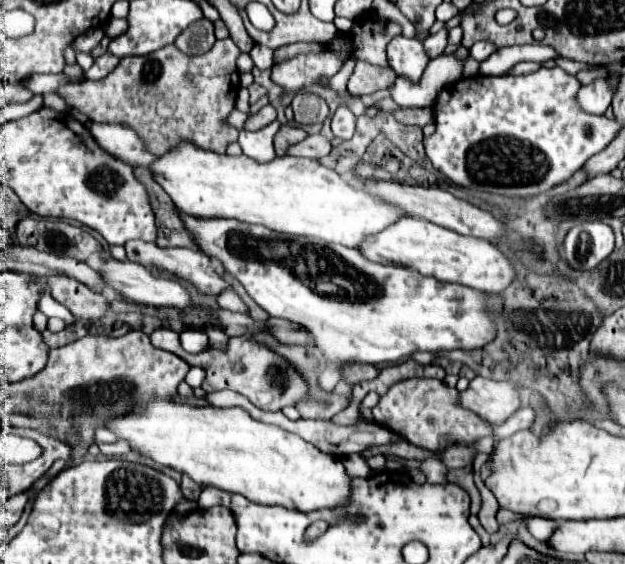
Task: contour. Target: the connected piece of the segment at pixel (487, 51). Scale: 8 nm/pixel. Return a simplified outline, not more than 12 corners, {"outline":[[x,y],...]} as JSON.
{"outline":[[478,42],[470,56],[478,62],[486,60],[494,50],[492,42]]}

